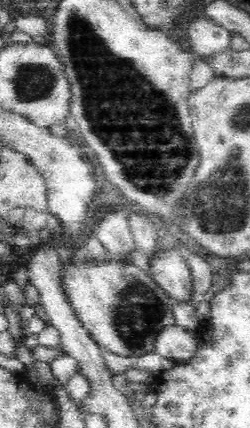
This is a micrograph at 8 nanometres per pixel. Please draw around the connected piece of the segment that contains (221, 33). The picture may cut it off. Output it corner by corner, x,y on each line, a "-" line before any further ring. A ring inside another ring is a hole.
204,16
197,18
187,30
188,43
199,60
208,63
213,56
229,52
234,32
213,23

